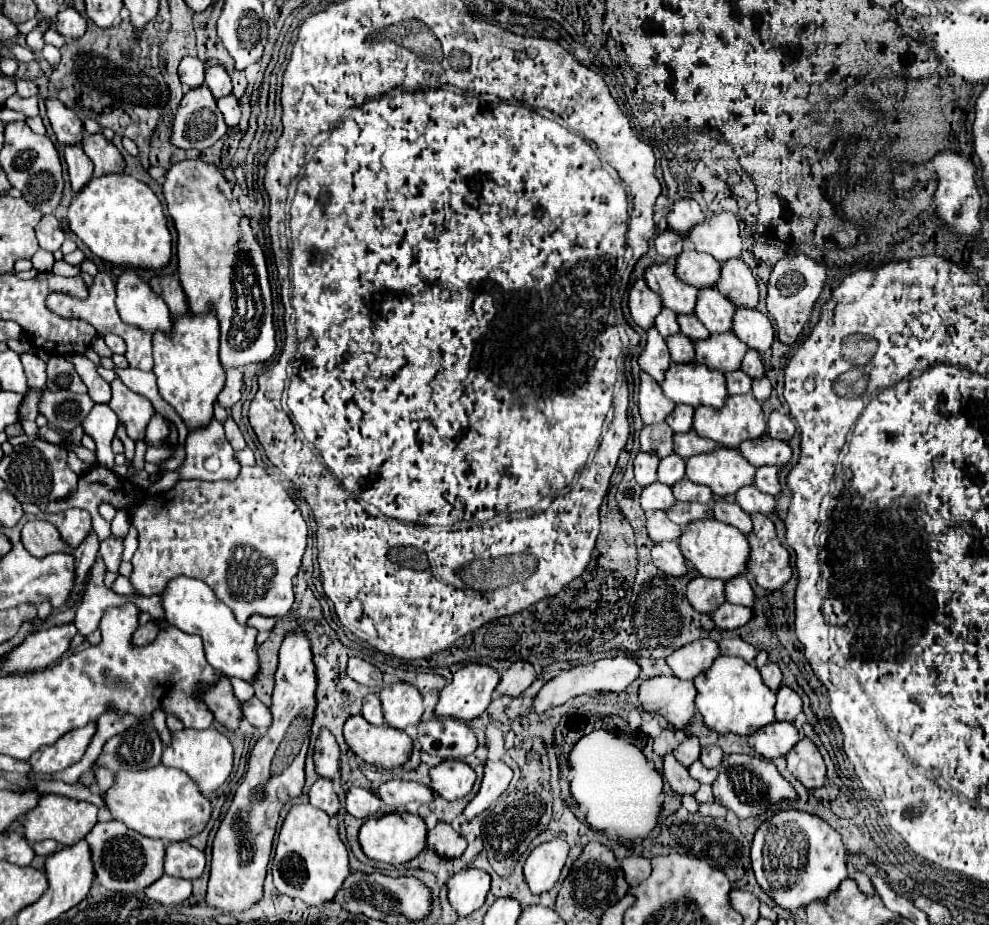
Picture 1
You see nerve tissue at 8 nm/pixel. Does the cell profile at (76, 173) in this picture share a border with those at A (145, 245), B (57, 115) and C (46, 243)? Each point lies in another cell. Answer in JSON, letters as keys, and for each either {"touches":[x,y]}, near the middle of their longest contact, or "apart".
{"A":{"touches":[83,185]},"B":{"touches":[71,144]},"C":"apart"}

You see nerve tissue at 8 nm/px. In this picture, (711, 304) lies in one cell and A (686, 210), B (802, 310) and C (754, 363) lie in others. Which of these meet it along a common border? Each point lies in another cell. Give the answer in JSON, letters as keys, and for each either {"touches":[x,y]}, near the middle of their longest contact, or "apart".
{"A":"apart","B":"apart","C":"apart"}

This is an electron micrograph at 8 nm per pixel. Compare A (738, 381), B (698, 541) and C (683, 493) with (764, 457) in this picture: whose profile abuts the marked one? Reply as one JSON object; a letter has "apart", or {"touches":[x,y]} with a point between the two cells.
{"A":"apart","B":"apart","C":"apart"}

